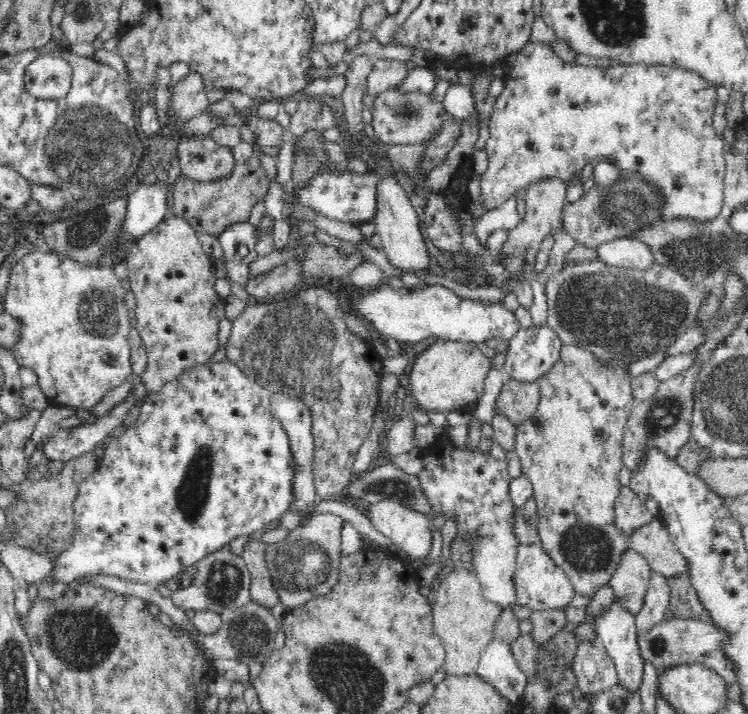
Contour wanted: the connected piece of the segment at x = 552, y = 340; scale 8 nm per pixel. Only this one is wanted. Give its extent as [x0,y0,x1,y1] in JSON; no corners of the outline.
[502,324,562,383]

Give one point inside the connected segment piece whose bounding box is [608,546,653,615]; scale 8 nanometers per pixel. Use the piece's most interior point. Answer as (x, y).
(630, 580)

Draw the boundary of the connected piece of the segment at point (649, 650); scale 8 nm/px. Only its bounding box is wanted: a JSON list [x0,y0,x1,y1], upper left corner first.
[638,618,731,669]

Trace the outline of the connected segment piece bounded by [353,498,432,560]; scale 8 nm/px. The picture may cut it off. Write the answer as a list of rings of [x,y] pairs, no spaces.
[[[383,498],[376,502],[368,503],[364,499],[358,499],[353,505],[367,513],[367,517],[378,532],[382,532],[392,543],[399,546],[408,556],[419,560],[427,556],[432,547],[431,520],[419,512],[414,512],[409,507],[402,506],[396,499]]]

